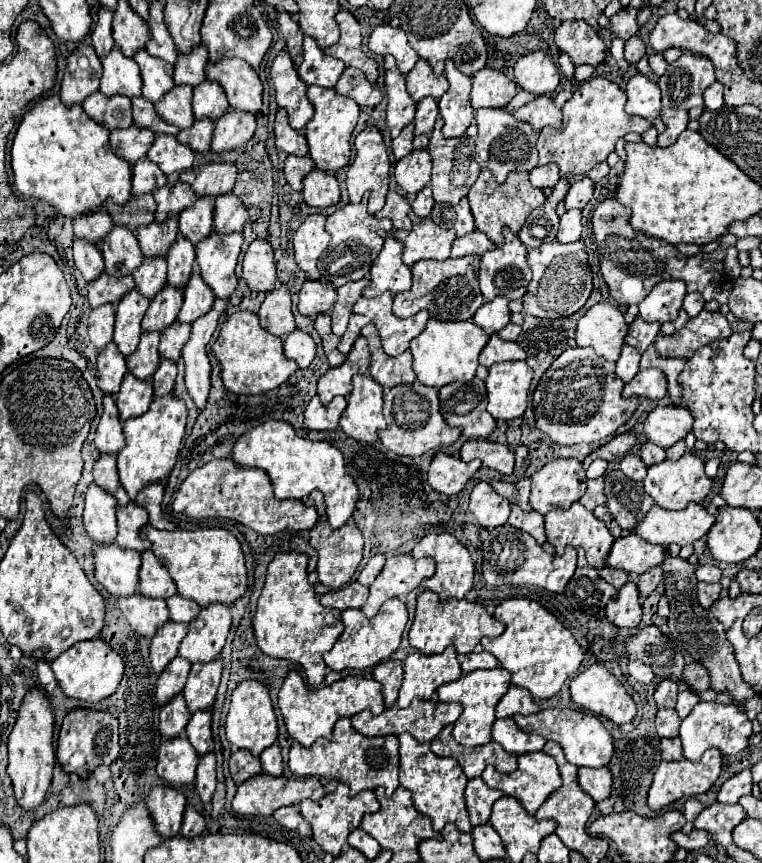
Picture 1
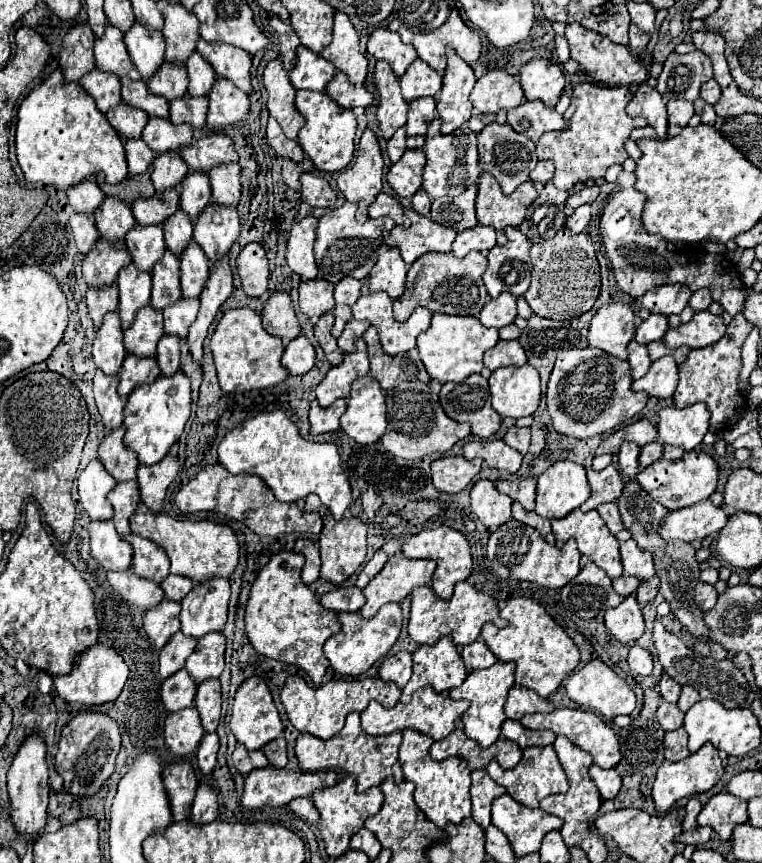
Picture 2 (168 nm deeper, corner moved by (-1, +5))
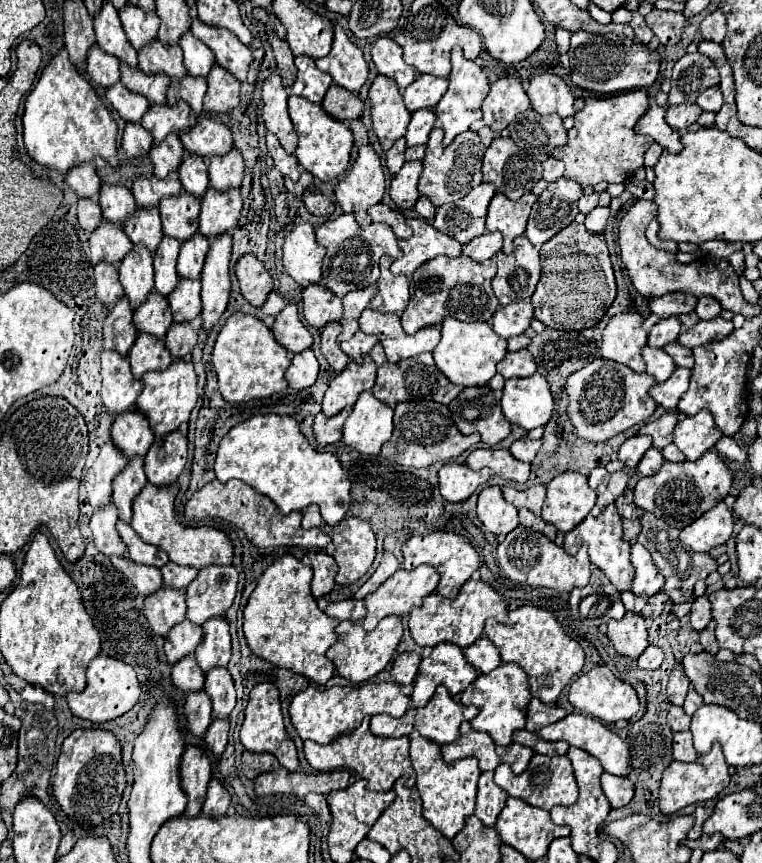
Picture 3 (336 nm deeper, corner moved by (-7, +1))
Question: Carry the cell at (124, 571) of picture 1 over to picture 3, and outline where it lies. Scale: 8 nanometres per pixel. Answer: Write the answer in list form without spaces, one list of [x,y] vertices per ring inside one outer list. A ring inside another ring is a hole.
[[[101,507],[91,517],[91,531],[95,547],[107,555],[107,557],[123,557],[125,555],[125,543],[119,539],[119,533],[115,529],[117,523],[117,511],[113,507]]]

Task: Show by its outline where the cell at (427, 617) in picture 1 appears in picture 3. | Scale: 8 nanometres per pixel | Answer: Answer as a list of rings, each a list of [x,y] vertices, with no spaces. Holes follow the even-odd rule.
[[[469,579],[461,587],[457,599],[451,601],[451,599],[441,597],[439,593],[431,593],[423,599],[419,607],[413,607],[409,613],[409,631],[411,631],[413,641],[421,647],[435,647],[441,641],[451,641],[463,649],[481,637],[483,625],[487,619],[497,619],[499,623],[507,625],[509,623],[507,603],[487,583]]]

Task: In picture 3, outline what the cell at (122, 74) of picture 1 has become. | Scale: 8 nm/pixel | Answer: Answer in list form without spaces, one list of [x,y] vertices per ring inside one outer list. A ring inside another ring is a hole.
[[[103,3],[101,13],[93,19],[95,23],[95,35],[97,35],[97,45],[115,55],[120,61],[125,61],[132,68],[138,68],[137,51],[129,43],[123,27],[121,27],[121,19],[119,19],[119,11],[115,11],[115,7],[111,7],[111,3]]]

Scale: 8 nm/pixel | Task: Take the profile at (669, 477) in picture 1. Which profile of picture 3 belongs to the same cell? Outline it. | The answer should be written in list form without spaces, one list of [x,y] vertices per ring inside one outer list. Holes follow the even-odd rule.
[[[705,451],[697,461],[665,461],[659,473],[639,479],[633,491],[633,499],[637,507],[651,511],[653,515],[659,515],[659,519],[663,519],[665,523],[681,529],[701,517],[705,511],[709,511],[715,503],[723,501],[731,489],[731,481],[733,473],[727,469],[725,461],[715,451]]]

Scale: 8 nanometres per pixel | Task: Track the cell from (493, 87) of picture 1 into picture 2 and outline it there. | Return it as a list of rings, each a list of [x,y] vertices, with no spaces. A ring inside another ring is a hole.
[[[493,69],[477,79],[471,91],[471,103],[479,113],[513,109],[523,103],[523,89],[513,75],[501,69]]]

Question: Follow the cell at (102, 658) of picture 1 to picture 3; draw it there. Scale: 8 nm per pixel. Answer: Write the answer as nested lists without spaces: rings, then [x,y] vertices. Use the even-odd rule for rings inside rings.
[[[97,655],[97,659],[91,661],[91,665],[87,667],[87,687],[81,693],[67,693],[67,705],[69,709],[81,717],[81,719],[89,719],[93,723],[103,723],[109,719],[115,719],[123,713],[127,713],[137,697],[139,697],[139,681],[135,675],[135,669],[115,657],[109,655]]]

